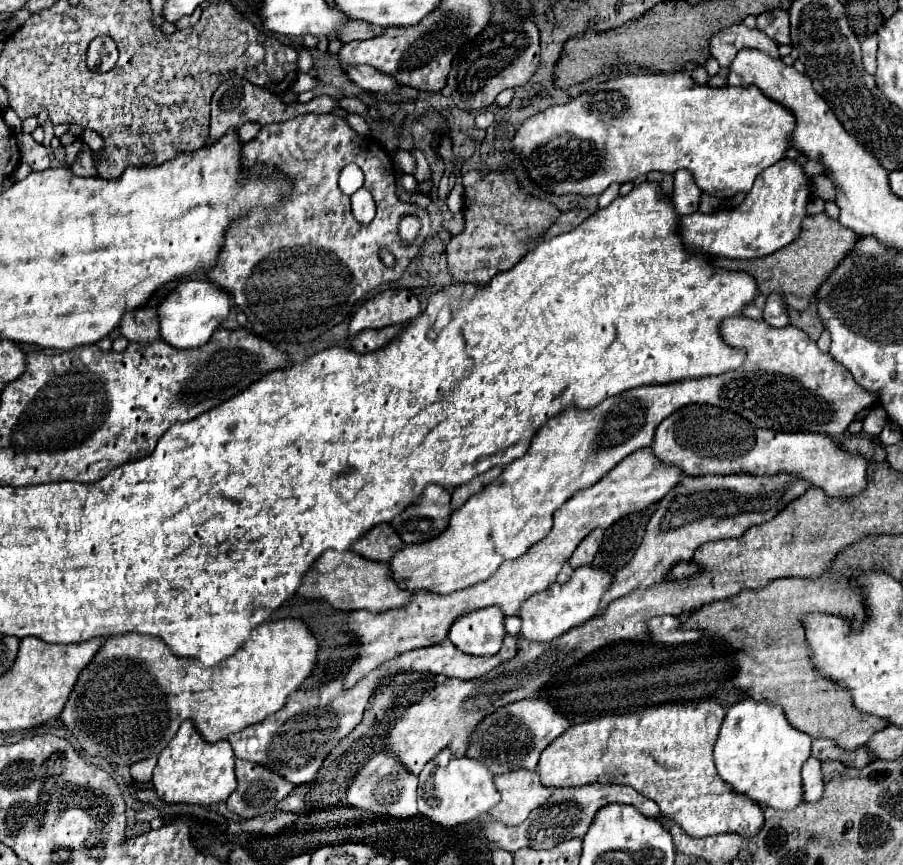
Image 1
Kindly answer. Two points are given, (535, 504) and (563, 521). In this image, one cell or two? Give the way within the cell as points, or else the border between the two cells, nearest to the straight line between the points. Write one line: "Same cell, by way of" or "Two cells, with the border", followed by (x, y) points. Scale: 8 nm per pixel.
Two cells, with the border (518, 558), (550, 533), (553, 526), (553, 515), (556, 513), (556, 510), (559, 510), (574, 494), (589, 488), (599, 480)

